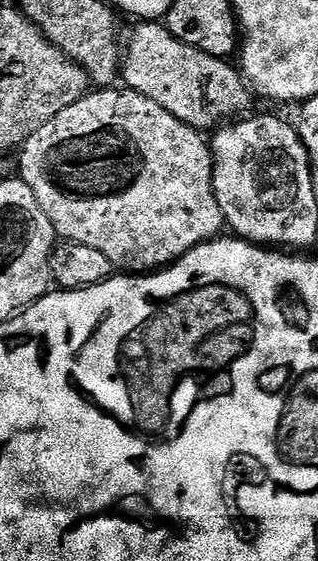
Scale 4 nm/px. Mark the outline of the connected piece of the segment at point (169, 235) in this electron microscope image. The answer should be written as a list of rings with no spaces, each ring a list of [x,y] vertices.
[[[102,87],[87,92],[32,134],[20,147],[20,180],[32,187],[40,211],[52,219],[55,234],[63,242],[84,243],[84,247],[101,251],[123,274],[149,275],[173,265],[205,241],[215,240],[226,220],[214,194],[210,141],[202,138],[205,136],[199,130],[164,111],[160,103],[152,103],[152,99],[132,89],[119,89]]]

